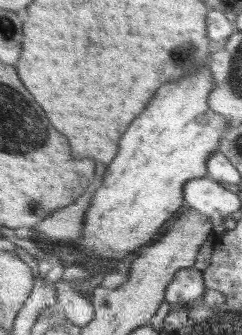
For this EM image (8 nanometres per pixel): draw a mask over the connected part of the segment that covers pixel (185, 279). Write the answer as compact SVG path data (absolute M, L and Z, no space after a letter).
M196 268L181 269L168 285L166 299L171 308L192 303L205 293L205 283L202 272Z

